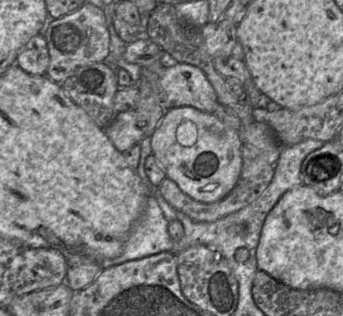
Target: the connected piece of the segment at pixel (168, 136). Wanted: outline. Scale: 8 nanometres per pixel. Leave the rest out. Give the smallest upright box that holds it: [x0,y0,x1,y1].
[150,106,242,203]

